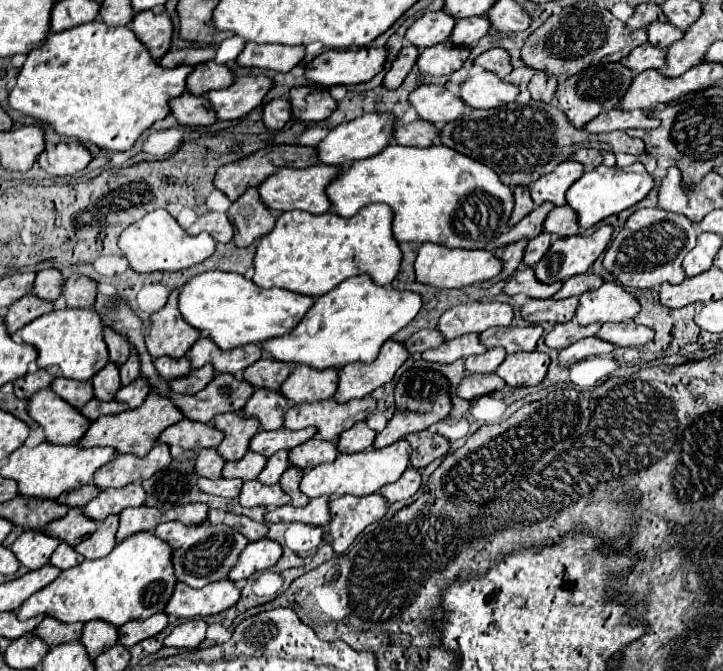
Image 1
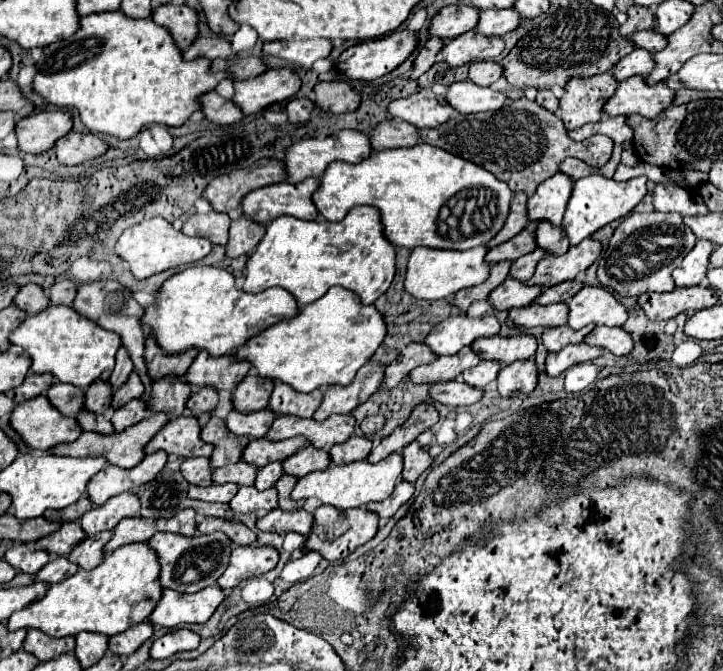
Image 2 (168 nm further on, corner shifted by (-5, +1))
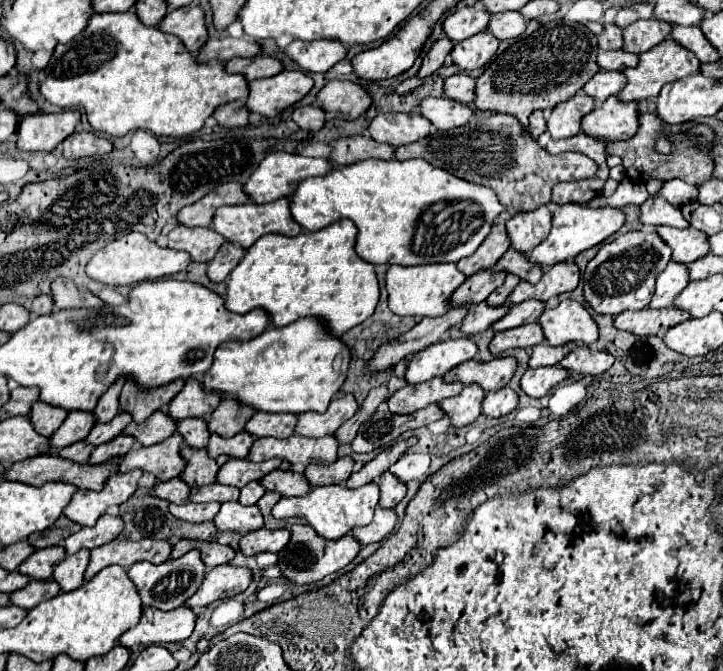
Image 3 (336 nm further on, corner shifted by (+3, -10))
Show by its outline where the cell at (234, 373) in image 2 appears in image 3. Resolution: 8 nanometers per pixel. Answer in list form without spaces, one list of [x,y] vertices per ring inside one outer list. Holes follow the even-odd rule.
[[[187,382],[167,406],[167,414],[177,422],[185,418],[207,418],[219,402],[221,396],[217,392],[205,392],[199,382]]]

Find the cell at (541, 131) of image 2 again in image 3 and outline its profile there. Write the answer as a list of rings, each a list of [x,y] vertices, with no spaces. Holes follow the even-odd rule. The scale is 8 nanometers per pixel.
[[[491,114],[483,120],[471,120],[469,124],[447,132],[433,130],[417,142],[395,148],[395,158],[423,158],[467,182],[493,188],[503,206],[521,210],[535,210],[549,204],[555,184],[591,178],[597,172],[597,164],[579,152],[551,156],[529,136],[529,132],[521,132],[521,124],[513,116],[505,114]]]

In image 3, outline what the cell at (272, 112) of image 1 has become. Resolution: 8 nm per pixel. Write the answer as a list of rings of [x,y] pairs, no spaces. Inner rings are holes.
[[[299,106],[293,110],[293,120],[303,130],[321,130],[325,126],[325,110],[319,106]]]

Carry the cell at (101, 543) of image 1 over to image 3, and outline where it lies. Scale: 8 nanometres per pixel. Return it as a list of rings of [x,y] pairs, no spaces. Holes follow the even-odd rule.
[[[79,550],[77,554],[67,556],[57,564],[53,572],[53,580],[61,586],[61,592],[71,592],[77,590],[83,584],[83,574],[89,564],[89,550]]]

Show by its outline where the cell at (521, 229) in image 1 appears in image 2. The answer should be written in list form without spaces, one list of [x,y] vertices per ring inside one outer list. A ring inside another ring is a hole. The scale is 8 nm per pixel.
[[[529,221],[529,225],[521,233],[517,233],[517,237],[509,239],[509,241],[497,245],[497,247],[491,247],[489,253],[485,255],[485,261],[491,263],[491,265],[495,265],[497,261],[505,261],[505,259],[515,261],[521,255],[533,251],[535,249],[535,245],[533,245],[533,233],[529,233],[529,229],[533,229],[533,225],[537,225],[537,221]]]

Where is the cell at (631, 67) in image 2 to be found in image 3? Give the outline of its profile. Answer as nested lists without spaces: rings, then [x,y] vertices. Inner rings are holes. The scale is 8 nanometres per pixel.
[[[597,72],[597,74],[583,86],[583,92],[585,92],[587,96],[591,96],[591,98],[595,100],[595,104],[601,104],[601,102],[605,102],[609,96],[615,96],[623,86],[625,86],[625,76],[623,76],[621,72]]]

